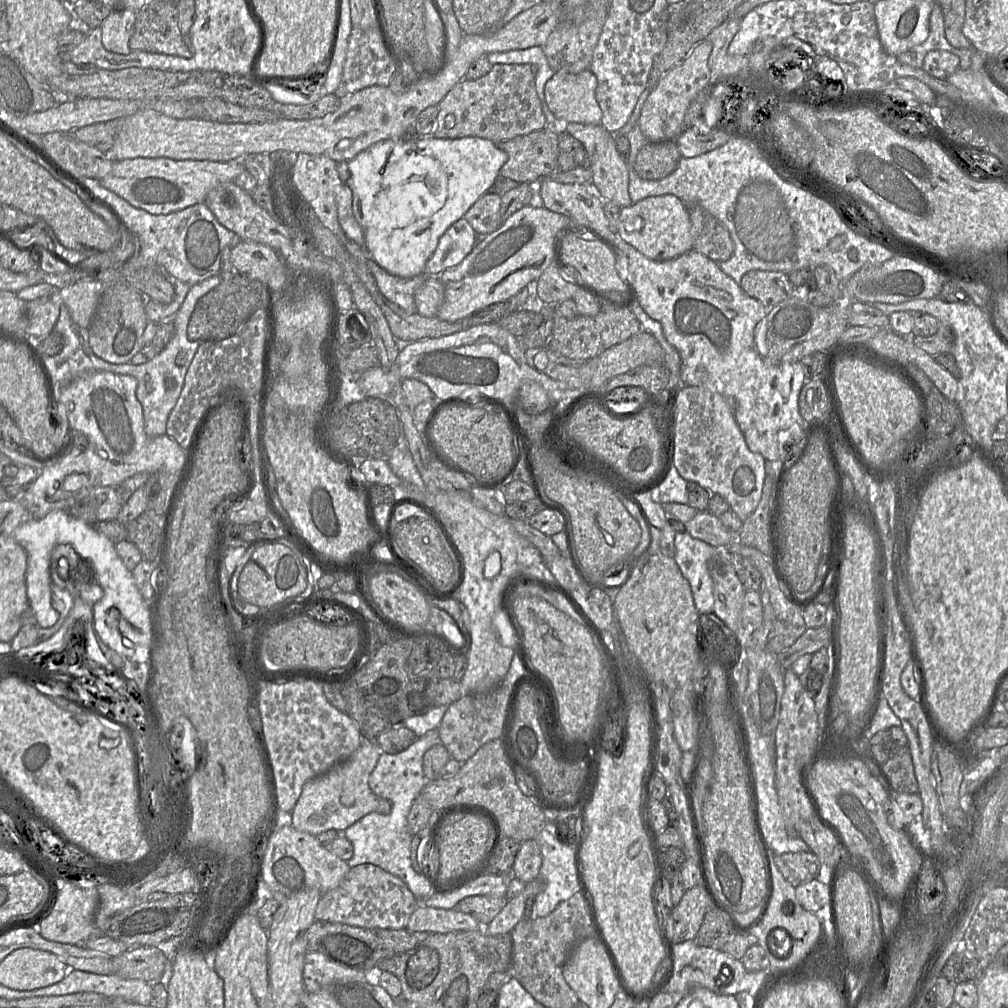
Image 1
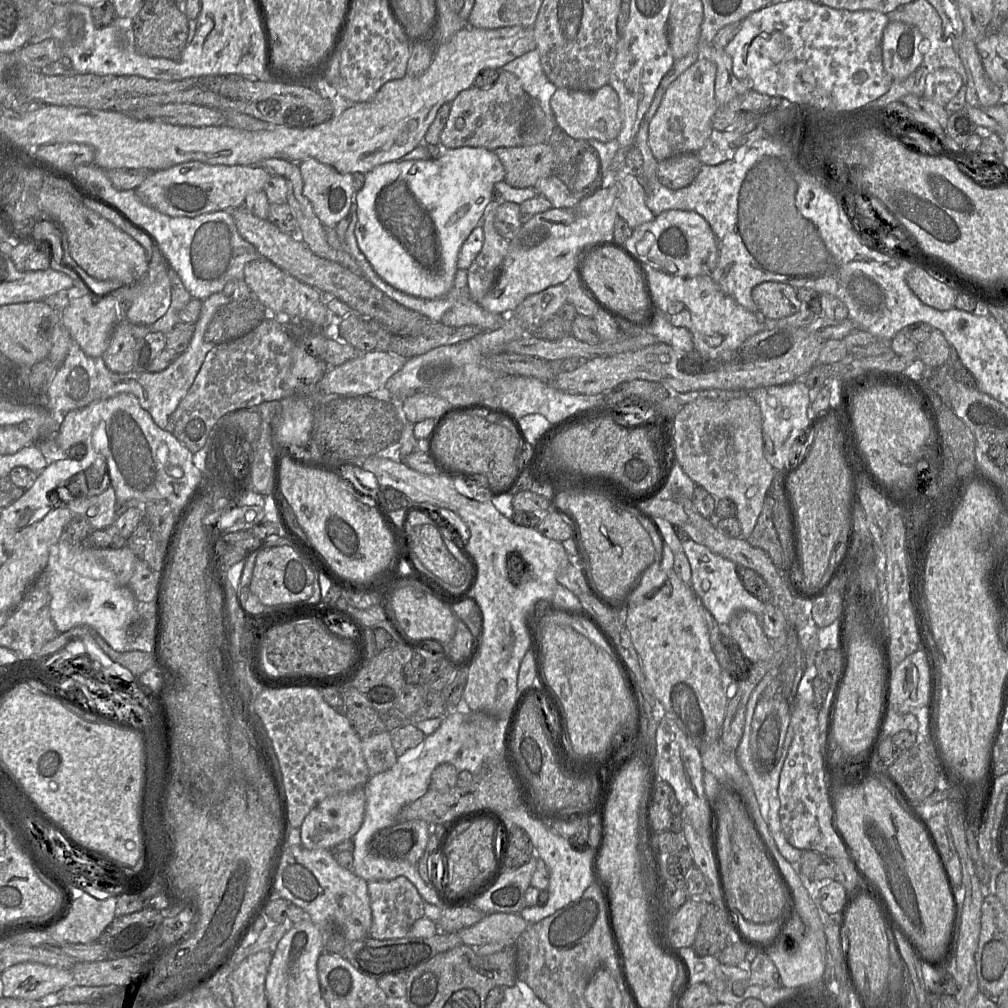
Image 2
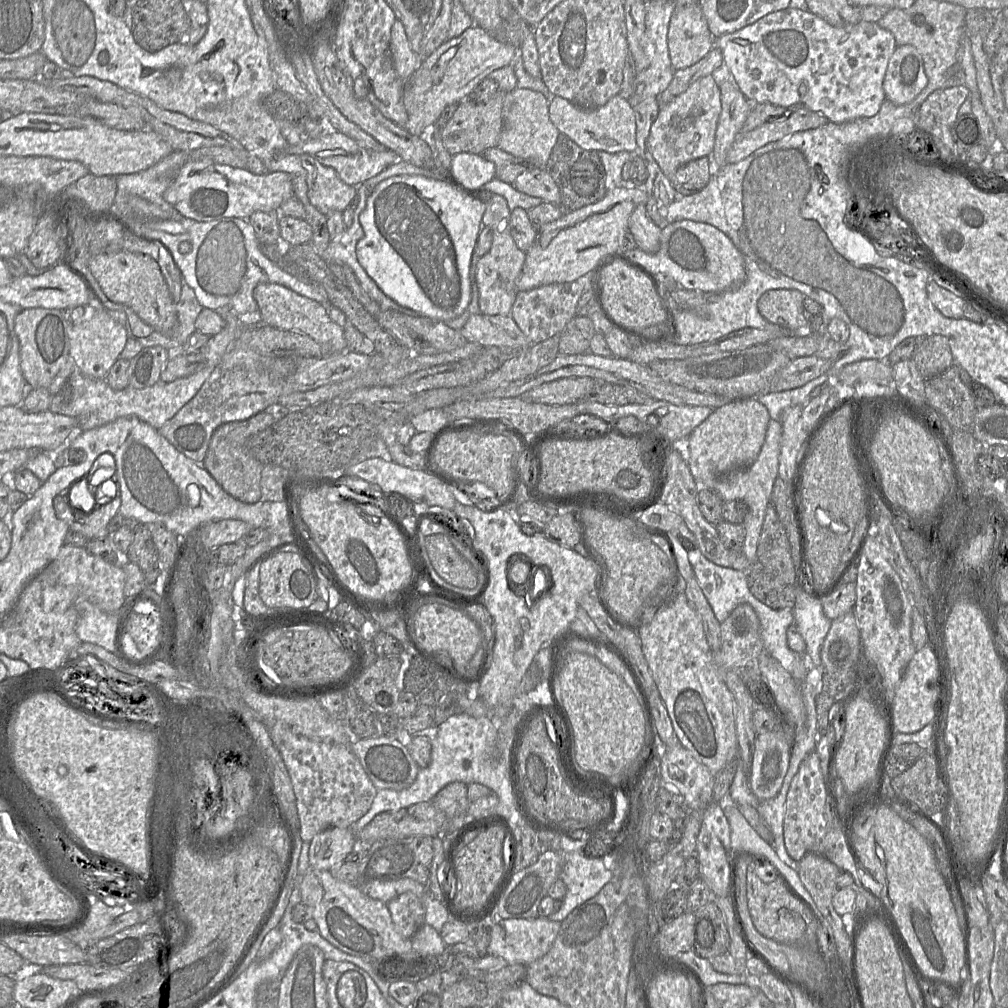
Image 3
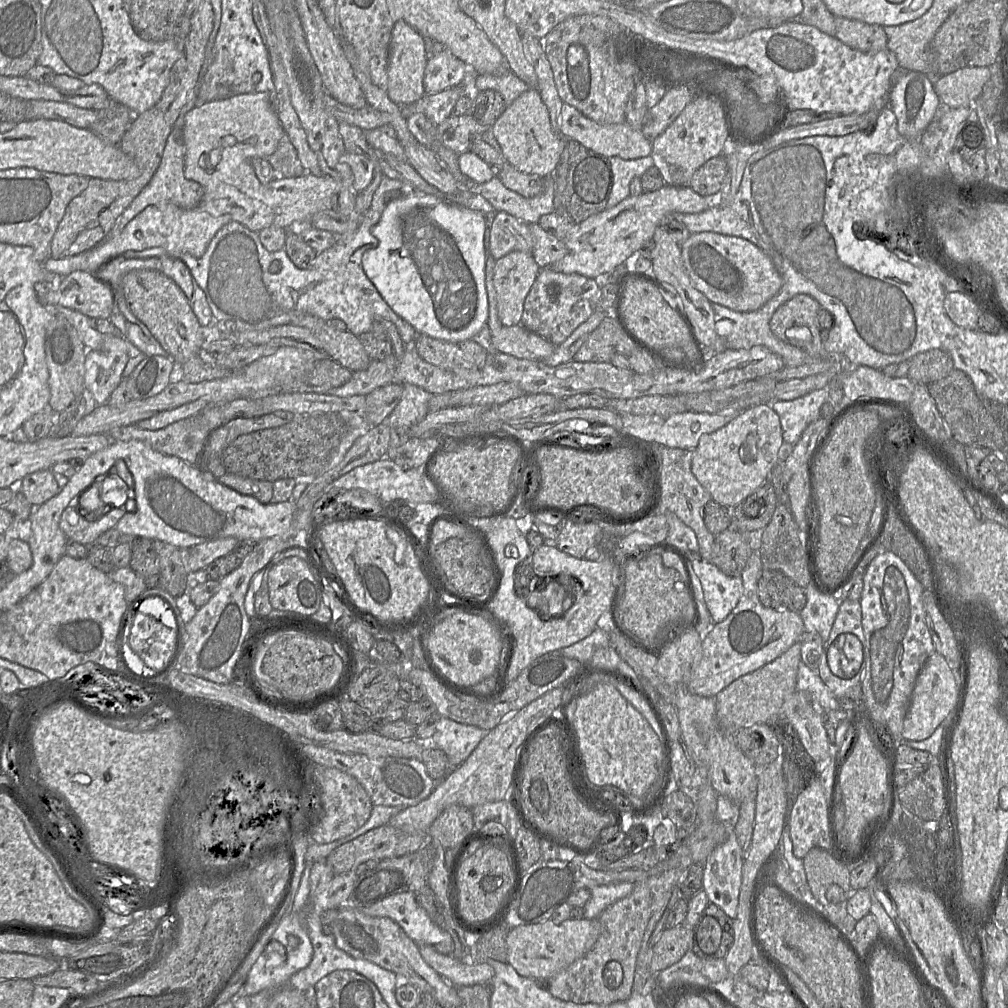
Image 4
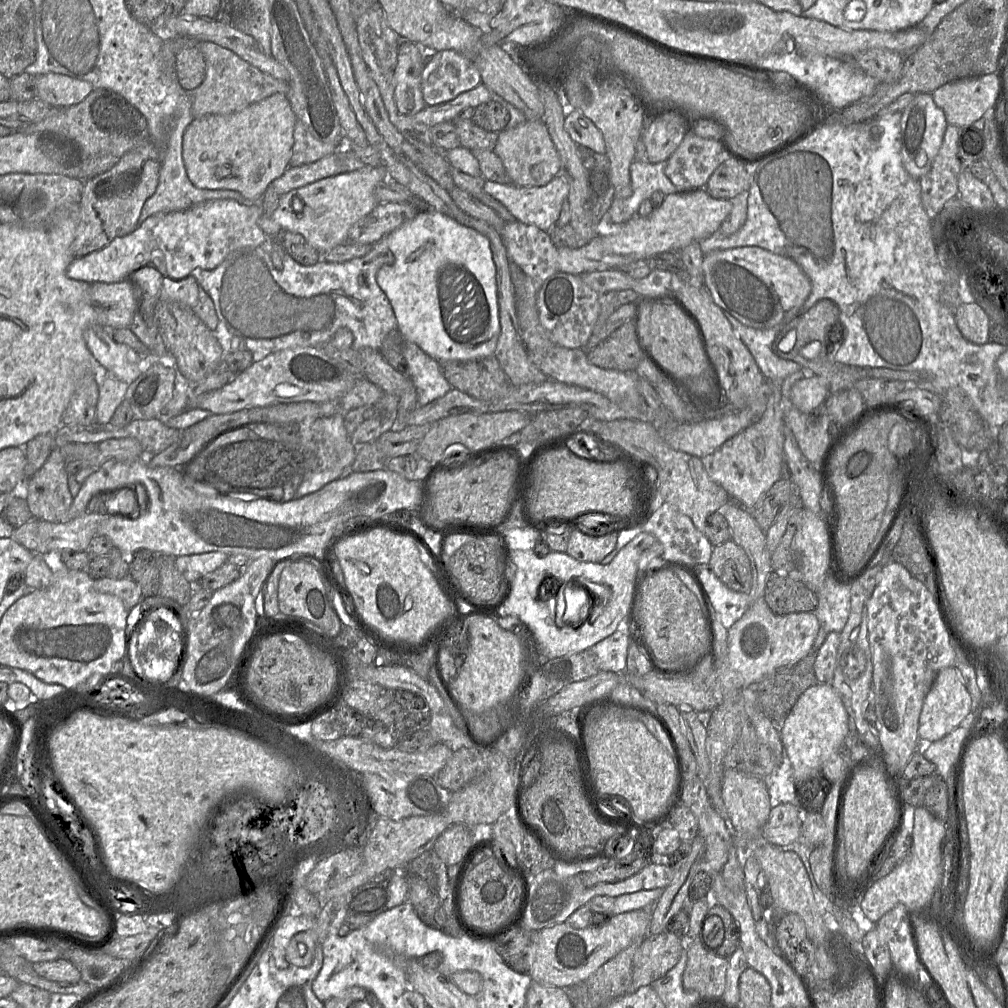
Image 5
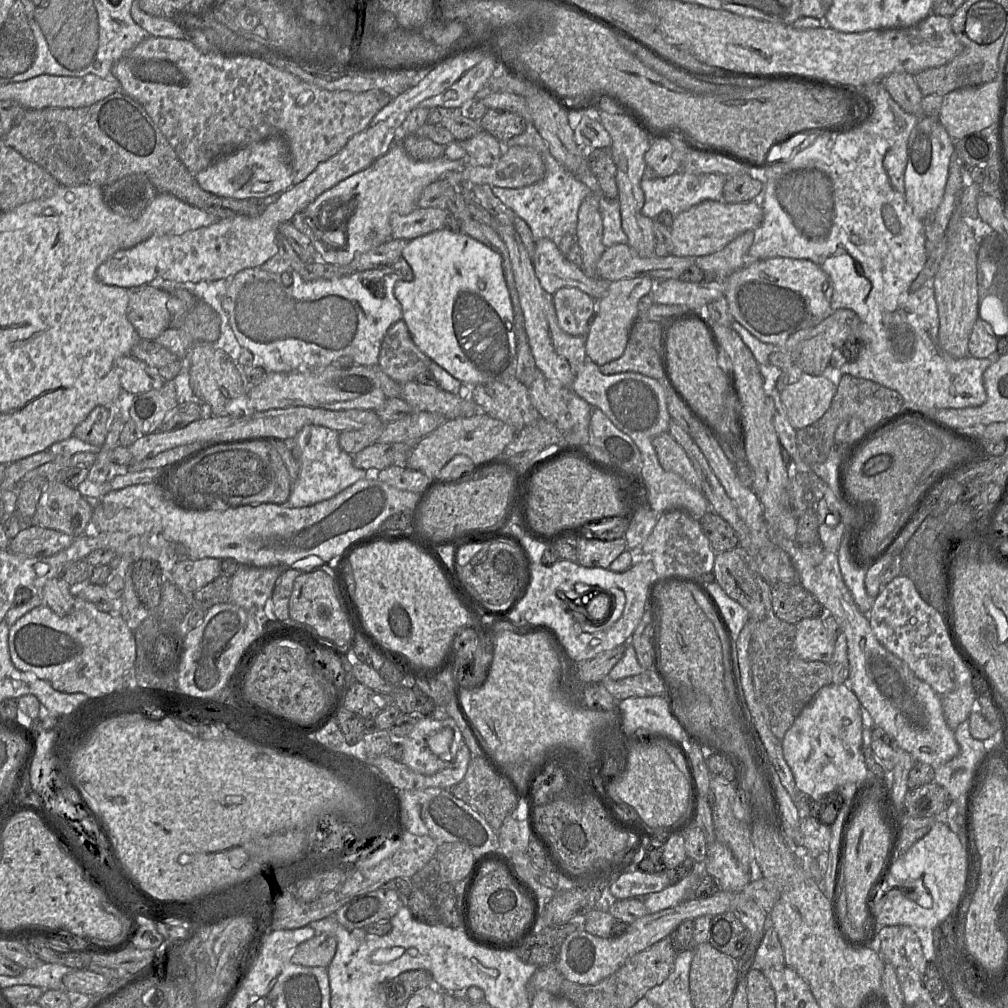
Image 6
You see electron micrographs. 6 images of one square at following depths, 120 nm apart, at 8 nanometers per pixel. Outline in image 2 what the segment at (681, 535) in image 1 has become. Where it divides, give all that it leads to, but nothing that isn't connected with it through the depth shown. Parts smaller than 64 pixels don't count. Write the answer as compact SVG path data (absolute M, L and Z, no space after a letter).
M692 539L682 542L682 547L691 566L691 588L719 625L728 625L737 612L751 611L758 615L764 610L766 603L745 589L735 563Z

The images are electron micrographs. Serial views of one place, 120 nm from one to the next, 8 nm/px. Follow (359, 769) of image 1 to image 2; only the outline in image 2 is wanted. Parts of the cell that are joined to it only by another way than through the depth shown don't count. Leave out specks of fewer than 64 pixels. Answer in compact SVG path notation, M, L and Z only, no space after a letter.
M364 787L349 793L325 798L308 813L300 827L302 845L307 849L313 850L332 850L339 843L345 840L352 840L362 825L365 806L366 795Z

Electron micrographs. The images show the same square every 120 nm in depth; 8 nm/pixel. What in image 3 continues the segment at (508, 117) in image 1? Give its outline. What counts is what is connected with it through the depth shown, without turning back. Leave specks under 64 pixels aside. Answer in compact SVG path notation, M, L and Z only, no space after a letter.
M499 91L485 103L476 103L469 98L459 102L456 112L440 134L447 151L452 155L462 152L482 155L485 150L498 146L503 126L502 105L504 97L505 94Z

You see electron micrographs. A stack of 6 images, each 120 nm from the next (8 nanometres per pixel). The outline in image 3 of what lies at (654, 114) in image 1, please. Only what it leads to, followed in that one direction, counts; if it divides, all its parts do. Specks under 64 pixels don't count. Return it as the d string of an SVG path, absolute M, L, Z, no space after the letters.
M712 75L698 79L685 92L660 107L648 142L650 152L664 175L671 178L680 166L712 153L720 113L720 89Z

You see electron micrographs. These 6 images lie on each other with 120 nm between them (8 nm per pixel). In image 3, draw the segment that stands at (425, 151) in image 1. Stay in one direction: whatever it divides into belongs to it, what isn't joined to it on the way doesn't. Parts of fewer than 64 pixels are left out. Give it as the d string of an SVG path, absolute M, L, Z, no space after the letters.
M462 152L452 157L451 175L451 182L420 175L392 176L380 182L360 213L364 236L356 246L359 263L388 297L441 322L461 316L471 302L472 255L486 208L485 202L472 192L480 191L495 178L495 165L481 154Z

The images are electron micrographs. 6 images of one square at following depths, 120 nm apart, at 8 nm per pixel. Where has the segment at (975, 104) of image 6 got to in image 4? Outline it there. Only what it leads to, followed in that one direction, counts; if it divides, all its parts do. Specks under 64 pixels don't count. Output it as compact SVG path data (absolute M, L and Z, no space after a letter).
M966 67L942 76L934 84L934 90L941 104L974 109L974 103L990 77L989 67Z

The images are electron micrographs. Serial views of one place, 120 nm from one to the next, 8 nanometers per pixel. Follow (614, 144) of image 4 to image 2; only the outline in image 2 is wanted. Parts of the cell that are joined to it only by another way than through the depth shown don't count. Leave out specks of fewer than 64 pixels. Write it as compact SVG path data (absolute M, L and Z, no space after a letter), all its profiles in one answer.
M610 85L593 92L557 88L550 99L555 124L574 139L609 142L617 139L622 121L619 113L619 98Z

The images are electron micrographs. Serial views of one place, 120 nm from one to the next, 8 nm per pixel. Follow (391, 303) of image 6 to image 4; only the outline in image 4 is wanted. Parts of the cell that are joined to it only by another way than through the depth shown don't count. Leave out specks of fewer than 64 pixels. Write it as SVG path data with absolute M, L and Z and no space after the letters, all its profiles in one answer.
M383 176L373 195L371 205L362 215L357 229L352 233L336 235L338 237L336 244L318 253L312 267L308 269L298 268L284 249L275 252L268 251L257 232L235 220L226 223L215 233L201 257L184 254L181 260L204 291L213 317L223 322L234 323L238 330L264 330L292 324L294 316L310 314L327 321L334 318L341 319L346 323L348 330L356 336L371 332L375 321L388 320L396 326L405 343L415 342L418 335L416 330L393 311L369 279L362 265L365 250L374 248L378 243L377 238L372 234L373 226L377 223L384 206L405 192L405 185L407 184L398 179Z

